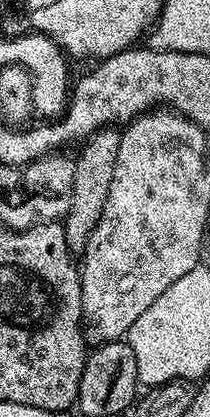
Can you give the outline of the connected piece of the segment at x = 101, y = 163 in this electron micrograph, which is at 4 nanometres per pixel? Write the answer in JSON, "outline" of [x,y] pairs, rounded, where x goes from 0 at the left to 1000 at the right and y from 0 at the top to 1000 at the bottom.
{"outline":[[[552,305],[476,307],[390,343],[381,353],[390,357],[371,374],[357,374],[338,492],[295,530],[324,595],[357,609],[400,607],[429,564],[486,518],[490,494],[505,492],[514,458],[548,417],[548,386],[562,376],[571,338],[576,317]]]}

